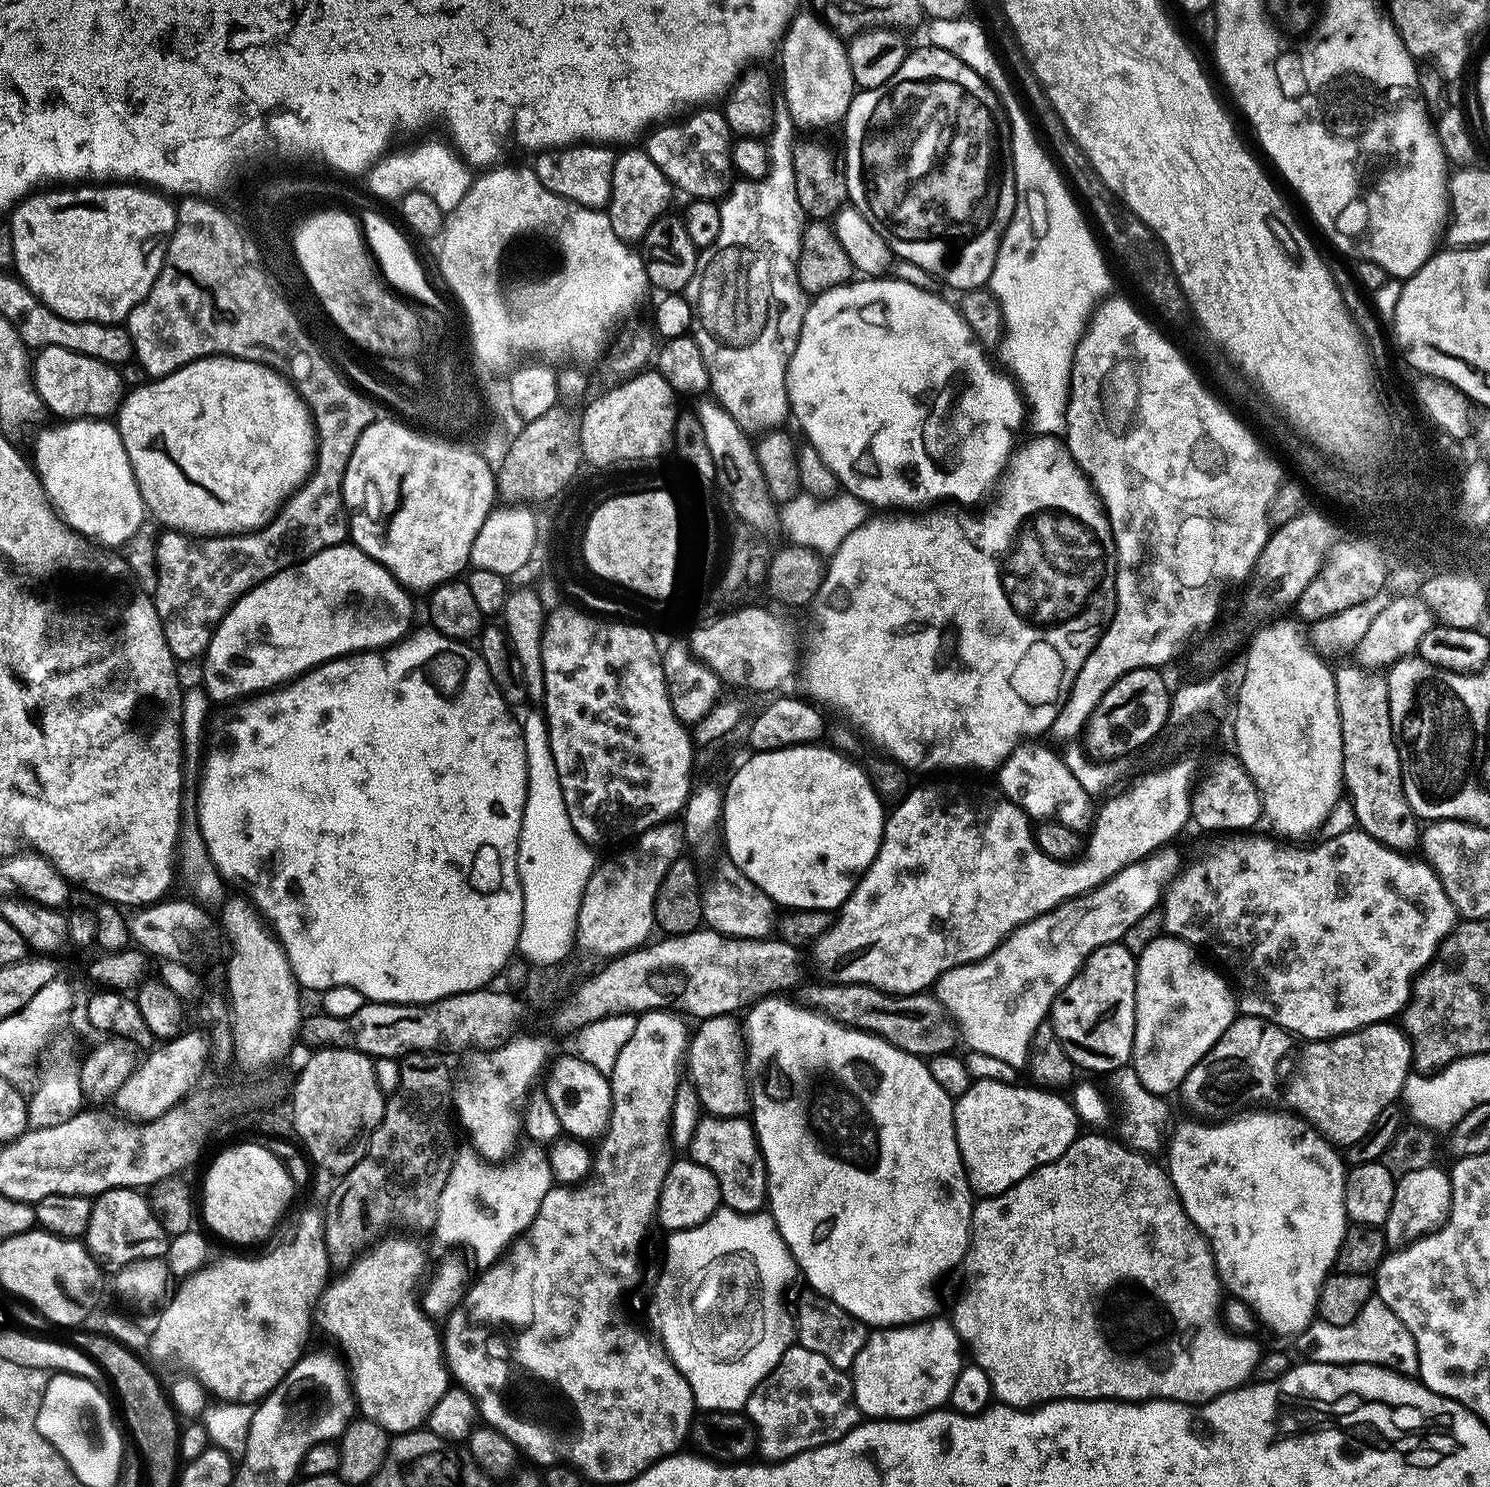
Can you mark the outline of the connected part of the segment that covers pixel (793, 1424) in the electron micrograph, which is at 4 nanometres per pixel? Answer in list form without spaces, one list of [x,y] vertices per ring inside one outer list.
[[[799,1346],[788,1348],[778,1366],[774,1366],[768,1377],[752,1391],[746,1405],[746,1415],[756,1428],[759,1455],[764,1455],[761,1457],[768,1462],[789,1460],[791,1456],[820,1448],[823,1444],[833,1444],[854,1430],[862,1420],[860,1407],[856,1405],[852,1393],[851,1375],[845,1369],[826,1362],[822,1354],[814,1354],[814,1350]]]

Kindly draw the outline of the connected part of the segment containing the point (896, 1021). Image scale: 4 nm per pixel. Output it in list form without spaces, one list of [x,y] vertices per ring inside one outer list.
[[[814,984],[805,987],[805,1003],[832,1019],[847,1025],[872,1032],[890,1041],[896,1048],[914,1053],[921,1058],[953,1051],[959,1041],[959,1029],[952,1015],[939,999],[928,992],[899,996],[884,992],[868,984]]]

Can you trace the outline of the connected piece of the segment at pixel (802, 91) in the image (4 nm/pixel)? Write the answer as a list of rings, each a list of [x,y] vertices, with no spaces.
[[[797,11],[788,22],[788,31],[782,37],[784,45],[780,48],[780,72],[784,75],[782,100],[800,130],[839,125],[858,91],[845,41],[817,13],[816,16]]]

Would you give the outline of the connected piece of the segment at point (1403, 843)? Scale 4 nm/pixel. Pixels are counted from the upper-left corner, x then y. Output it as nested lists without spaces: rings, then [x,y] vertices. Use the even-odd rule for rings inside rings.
[[[1359,663],[1344,664],[1335,669],[1336,706],[1340,715],[1342,754],[1344,755],[1343,787],[1352,795],[1352,812],[1359,827],[1387,848],[1416,848],[1422,831],[1417,817],[1404,797],[1400,785],[1400,759],[1396,745],[1386,735],[1382,705],[1388,699],[1388,681],[1379,671]]]

